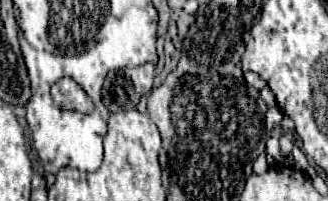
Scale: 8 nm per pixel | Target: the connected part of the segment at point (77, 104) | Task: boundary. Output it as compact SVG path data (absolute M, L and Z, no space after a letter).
M62 77L52 85L52 101L60 109L74 109L80 113L92 113L92 99L70 77Z

